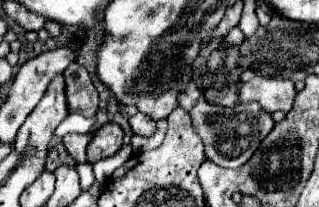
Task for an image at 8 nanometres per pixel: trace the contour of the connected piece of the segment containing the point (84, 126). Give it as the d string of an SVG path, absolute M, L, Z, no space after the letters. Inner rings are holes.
M69 114L69 116L57 126L55 134L63 138L63 136L69 134L69 132L91 132L91 128L95 126L95 122L97 122L95 116L93 116L93 118L85 118L85 116Z

